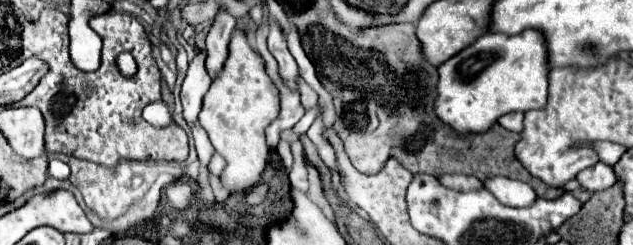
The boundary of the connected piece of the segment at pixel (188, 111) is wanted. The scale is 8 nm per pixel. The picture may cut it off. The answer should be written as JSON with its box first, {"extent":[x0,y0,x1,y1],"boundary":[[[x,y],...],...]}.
{"extent":[181,51,211,125],"boundary":[[[201,51],[191,63],[187,77],[181,87],[181,103],[183,103],[183,117],[189,125],[197,123],[197,115],[203,105],[203,97],[211,87],[211,77],[205,71],[205,53]]]}

